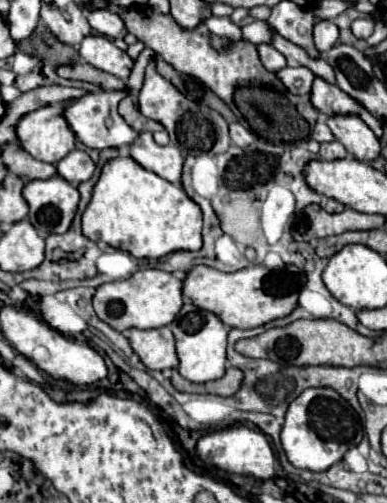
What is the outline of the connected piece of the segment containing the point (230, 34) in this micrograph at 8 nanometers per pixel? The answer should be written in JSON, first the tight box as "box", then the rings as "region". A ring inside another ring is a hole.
{"box":[206,17,242,41],"region":[[[208,17],[206,21],[206,27],[212,31],[212,33],[216,33],[216,35],[220,35],[220,37],[226,37],[226,39],[230,39],[230,41],[240,41],[242,39],[242,35],[240,35],[240,27],[238,25],[234,25],[228,17]]]}

